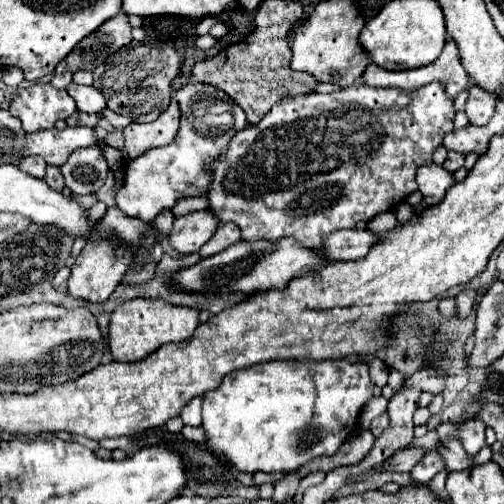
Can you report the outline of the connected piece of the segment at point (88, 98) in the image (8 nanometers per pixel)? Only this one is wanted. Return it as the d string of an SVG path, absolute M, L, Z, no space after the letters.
M72 82L66 88L66 92L74 98L78 110L82 110L82 112L100 112L102 108L106 108L104 96L94 86L80 86L80 84Z

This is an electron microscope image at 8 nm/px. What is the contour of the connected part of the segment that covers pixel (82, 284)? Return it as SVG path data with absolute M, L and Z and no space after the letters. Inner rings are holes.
M116 206L108 208L104 218L98 220L96 232L90 236L90 240L82 248L80 256L72 264L72 274L68 278L68 294L76 296L76 298L82 298L86 302L108 300L110 294L114 292L114 288L120 284L122 276L126 274L128 266L132 264L132 256L134 256L134 254L118 254L118 246L122 246L124 250L134 250L136 252L136 250L140 250L148 230L154 234L154 240L162 240L162 238L168 238L170 230L172 230L172 224L174 224L172 210L160 212L152 222L142 222L138 218L126 216Z

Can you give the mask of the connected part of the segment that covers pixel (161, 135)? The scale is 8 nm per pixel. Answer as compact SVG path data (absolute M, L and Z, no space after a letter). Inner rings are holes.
M172 100L170 106L154 122L148 124L132 122L130 126L124 128L126 144L122 148L122 156L126 160L132 160L140 156L146 148L170 144L172 138L176 138L178 122L180 122L180 108L176 100Z

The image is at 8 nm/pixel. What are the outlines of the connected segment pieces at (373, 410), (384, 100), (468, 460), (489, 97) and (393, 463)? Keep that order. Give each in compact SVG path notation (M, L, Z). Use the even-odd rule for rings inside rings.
M382 396L372 398L372 400L364 406L364 410L362 410L362 414L360 414L360 422L358 422L360 428L362 428L362 430L368 430L370 422L372 422L376 416L380 416L380 414L386 412L386 406L388 406L388 400L386 400L386 398L382 398Z
M432 82L428 86L422 86L420 90L412 90L412 94L404 94L404 90L380 90L380 88L368 88L368 86L350 86L340 92L332 94L318 94L312 92L308 96L296 96L296 98L282 98L272 110L254 126L244 128L238 132L230 146L228 152L222 154L214 162L214 182L208 192L210 208L212 212L220 218L220 222L234 222L242 230L242 240L254 242L254 240L278 240L282 236L294 236L298 238L304 246L308 248L322 248L324 240L344 228L354 228L360 220L370 222L374 216L398 208L412 192L418 190L416 184L416 170L420 166L432 164L432 154L434 150L442 144L444 136L452 132L452 118L454 118L454 108L452 108L452 98L444 94L444 86L440 82Z
M458 440L442 442L442 446L436 448L442 458L446 460L446 470L468 470L472 468L472 456L466 454L462 444Z
M472 86L468 92L468 100L466 100L466 116L470 124L474 126L488 124L490 118L494 116L494 108L498 102L500 98L496 94L490 94L480 86Z
M410 446L410 448L402 450L400 454L394 454L394 456L384 464L384 468L386 468L386 470L394 470L394 472L410 472L426 454L428 454L426 448Z

